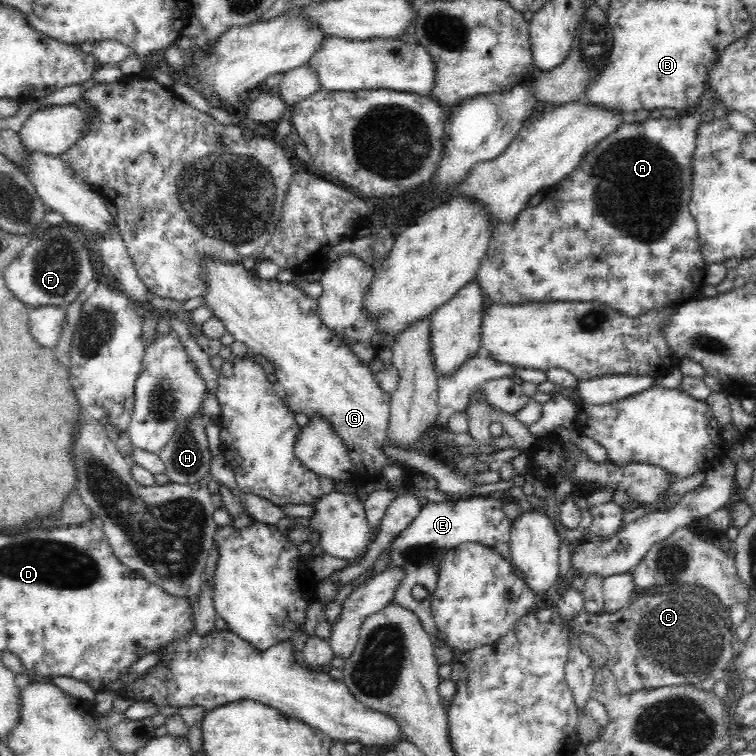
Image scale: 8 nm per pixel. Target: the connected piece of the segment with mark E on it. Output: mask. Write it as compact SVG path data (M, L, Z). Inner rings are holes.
M494 495L491 496L470 496L468 500L460 500L456 503L450 502L429 502L424 505L418 516L412 520L412 524L408 524L408 528L392 542L390 548L391 551L391 565L400 566L404 568L405 580L399 585L396 590L393 601L397 604L404 605L404 607L412 610L419 617L419 620L424 626L425 632L428 632L430 637L435 639L436 642L439 640L444 640L444 634L438 630L436 624L434 623L431 604L432 604L432 594L436 591L438 582L438 570L440 560L442 556L448 549L457 547L463 542L475 542L482 543L483 545L488 545L488 548L495 549L505 560L511 561L511 548L510 548L510 532L513 526L513 520L506 517L504 510L502 510L502 500L496 498ZM420 585L428 591L428 596L424 600L416 600L412 596L413 587Z

